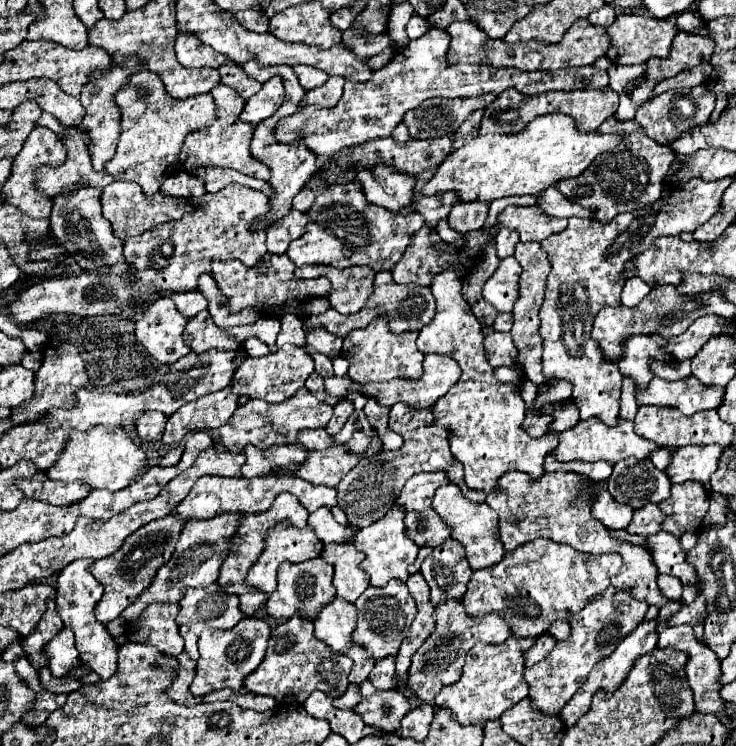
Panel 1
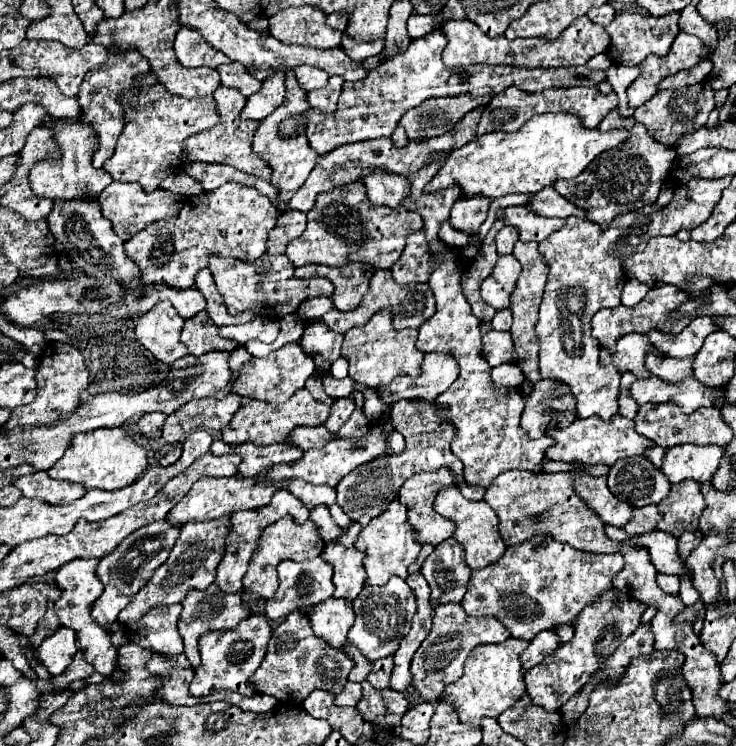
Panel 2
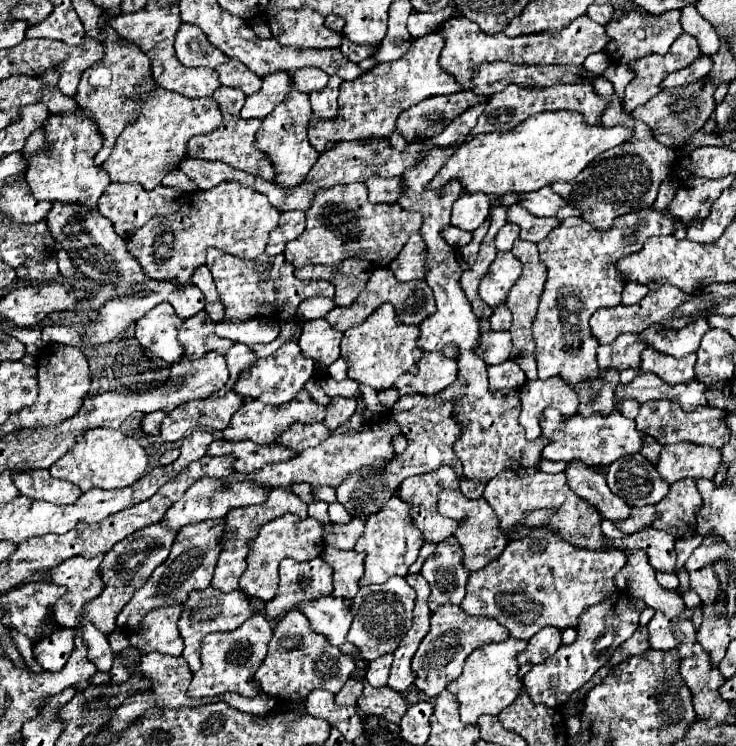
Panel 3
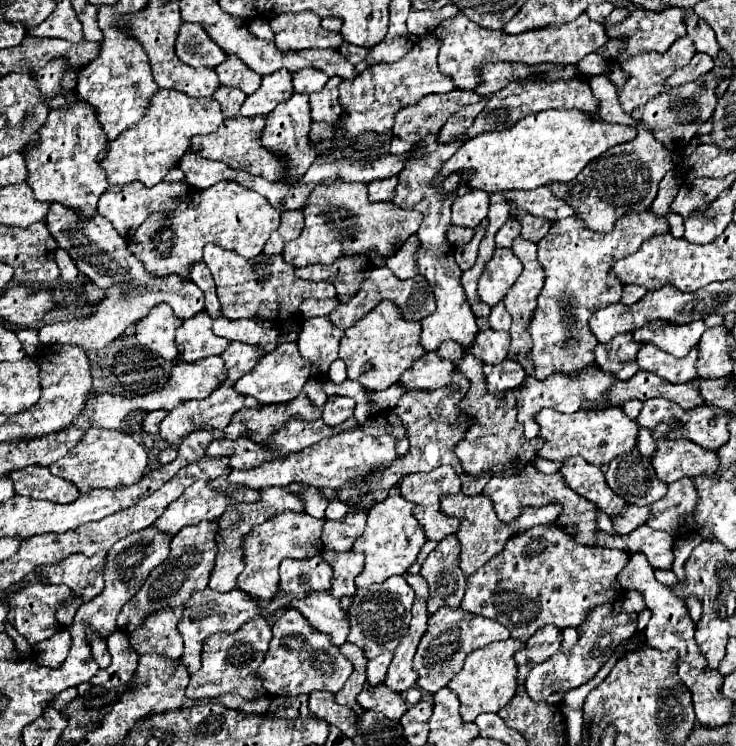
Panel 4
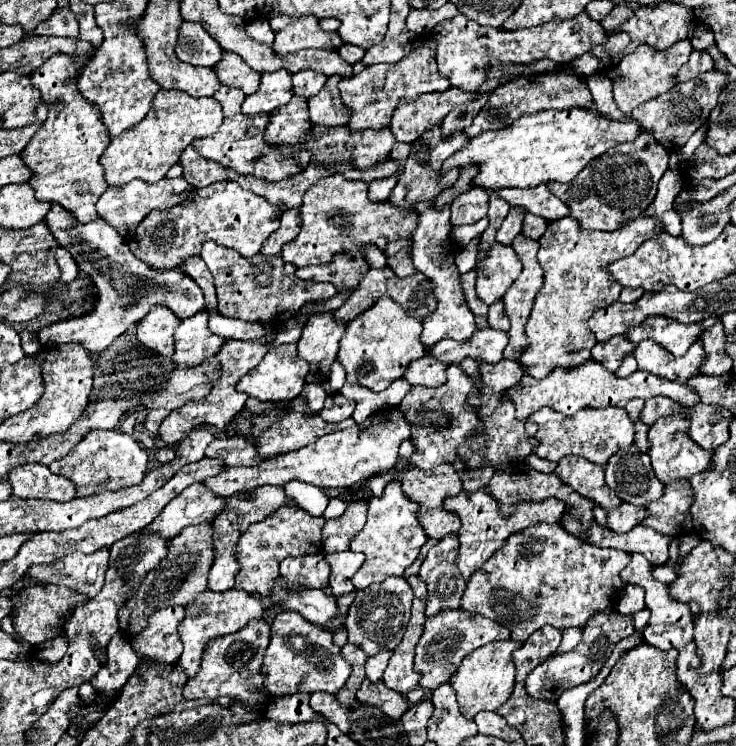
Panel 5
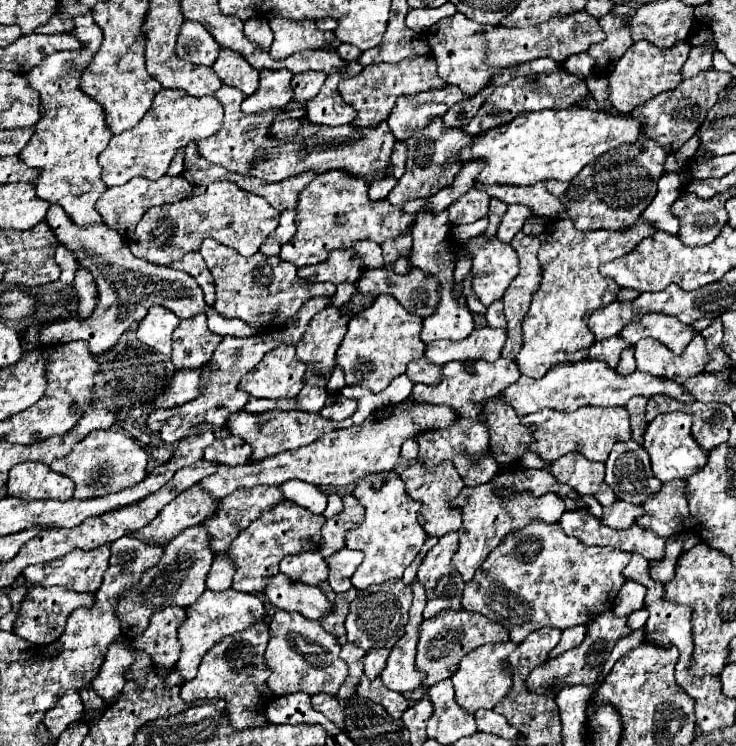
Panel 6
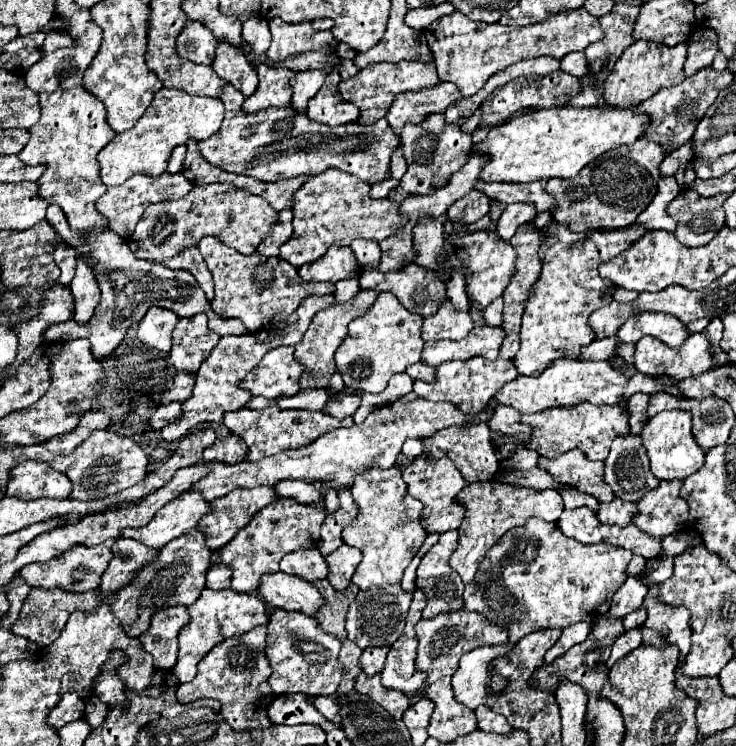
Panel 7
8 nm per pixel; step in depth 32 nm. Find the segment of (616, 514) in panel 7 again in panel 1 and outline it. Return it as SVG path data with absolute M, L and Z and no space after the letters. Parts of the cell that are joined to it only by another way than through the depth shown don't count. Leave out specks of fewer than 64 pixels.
M646 504L644 508L634 512L634 520L626 528L630 534L642 534L642 536L652 536L662 530L664 514L656 504Z

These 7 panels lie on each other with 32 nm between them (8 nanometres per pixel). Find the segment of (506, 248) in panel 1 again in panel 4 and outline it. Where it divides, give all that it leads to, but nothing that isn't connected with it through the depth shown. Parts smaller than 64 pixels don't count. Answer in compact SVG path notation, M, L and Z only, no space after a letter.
M508 220L496 234L496 246L498 248L510 248L518 234L520 234L520 224L516 224L516 220Z

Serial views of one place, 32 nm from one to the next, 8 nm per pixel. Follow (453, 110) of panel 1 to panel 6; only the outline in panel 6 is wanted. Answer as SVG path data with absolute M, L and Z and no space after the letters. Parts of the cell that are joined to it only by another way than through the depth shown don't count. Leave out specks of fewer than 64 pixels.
M456 86L422 92L412 100L408 100L408 96L400 96L400 104L396 104L396 108L392 110L388 126L398 140L406 140L408 130L414 132L426 128L434 118L442 118L454 104L468 98L470 96L462 94L462 90Z

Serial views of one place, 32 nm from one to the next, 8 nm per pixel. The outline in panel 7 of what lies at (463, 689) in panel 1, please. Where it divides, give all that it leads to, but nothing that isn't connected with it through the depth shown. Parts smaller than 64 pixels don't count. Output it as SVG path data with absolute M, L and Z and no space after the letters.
M508 642L504 646L480 646L460 658L460 666L452 676L454 696L460 704L470 710L478 706L488 706L488 696L500 696L508 680L504 680L498 672L494 672L492 662L496 658L512 652L514 644Z

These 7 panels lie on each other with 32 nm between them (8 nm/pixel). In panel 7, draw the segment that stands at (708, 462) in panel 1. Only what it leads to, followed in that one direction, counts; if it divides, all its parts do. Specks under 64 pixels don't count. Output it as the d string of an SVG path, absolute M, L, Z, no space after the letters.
M682 410L660 412L658 416L654 416L652 420L646 422L646 426L642 430L642 442L644 442L644 448L650 458L652 474L658 480L674 480L674 478L684 480L704 466L706 452L698 448L694 436L692 436L690 412L682 412Z

